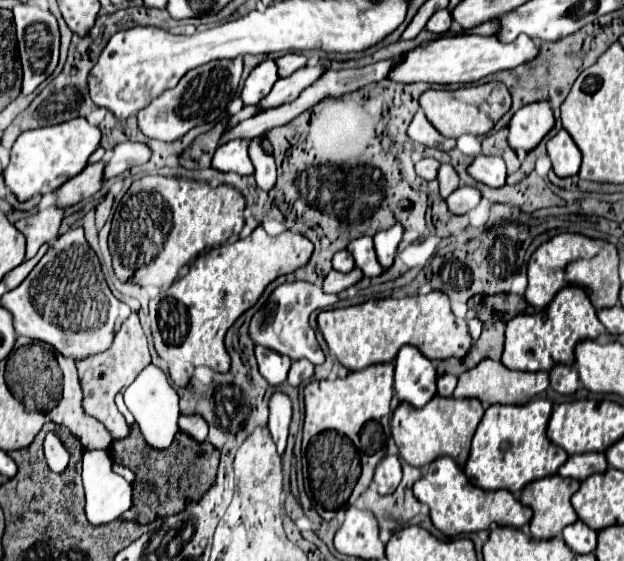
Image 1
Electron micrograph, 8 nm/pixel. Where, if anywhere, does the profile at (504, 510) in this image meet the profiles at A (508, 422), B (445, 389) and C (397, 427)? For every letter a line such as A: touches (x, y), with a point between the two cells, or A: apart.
A: touches (487, 489)
B: apart
C: touches (444, 456)

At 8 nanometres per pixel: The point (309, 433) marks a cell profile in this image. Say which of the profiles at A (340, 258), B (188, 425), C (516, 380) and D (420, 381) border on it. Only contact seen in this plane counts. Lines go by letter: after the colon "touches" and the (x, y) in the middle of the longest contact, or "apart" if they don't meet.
A: apart
B: apart
C: apart
D: touches (393, 377)

